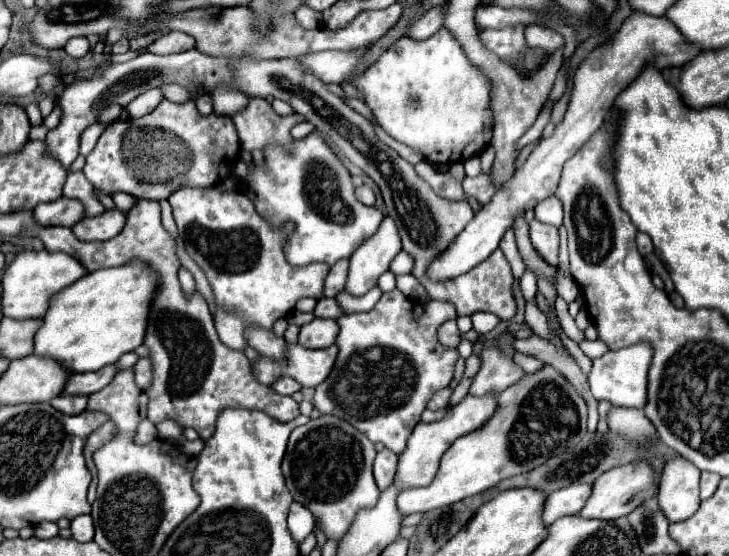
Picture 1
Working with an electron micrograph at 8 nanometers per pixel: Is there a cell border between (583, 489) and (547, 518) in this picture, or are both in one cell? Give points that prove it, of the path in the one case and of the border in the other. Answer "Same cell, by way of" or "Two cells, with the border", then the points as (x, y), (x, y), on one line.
Same cell, by way of (562, 497)

